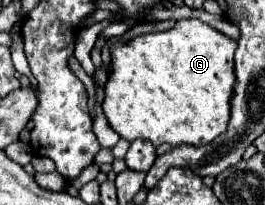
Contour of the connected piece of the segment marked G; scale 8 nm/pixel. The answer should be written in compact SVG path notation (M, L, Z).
M181 19L175 23L173 29L169 31L163 31L163 33L147 33L147 35L139 35L139 37L133 37L131 41L123 43L115 43L111 47L111 75L105 83L105 101L103 101L103 111L105 111L105 117L109 121L109 125L127 141L135 141L135 139L149 139L153 145L163 145L163 143L169 143L173 147L177 145L195 145L195 147L201 147L201 145L209 145L217 135L225 133L225 127L229 123L229 99L233 99L233 83L237 81L235 75L233 75L233 53L235 53L235 45L237 41L219 33L217 29L201 23L199 19Z

